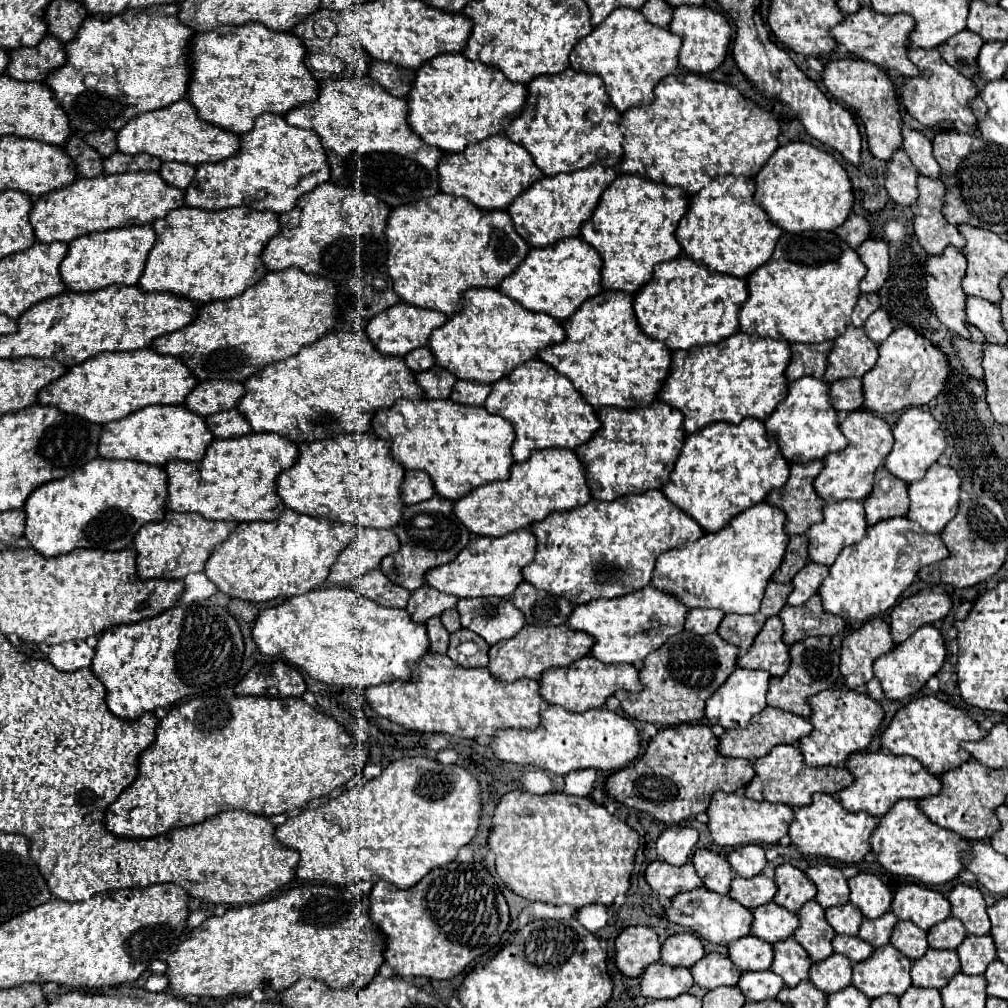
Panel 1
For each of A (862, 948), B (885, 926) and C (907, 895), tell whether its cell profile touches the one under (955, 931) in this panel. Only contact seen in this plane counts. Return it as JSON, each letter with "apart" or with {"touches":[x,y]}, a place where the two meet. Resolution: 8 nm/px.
{"A":"apart","B":"apart","C":{"touches":[938,922]}}

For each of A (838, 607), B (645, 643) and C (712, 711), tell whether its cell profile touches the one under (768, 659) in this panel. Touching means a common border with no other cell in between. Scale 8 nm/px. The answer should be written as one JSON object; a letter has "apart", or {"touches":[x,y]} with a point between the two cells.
{"A":"apart","B":"apart","C":{"touches":[755,669]}}

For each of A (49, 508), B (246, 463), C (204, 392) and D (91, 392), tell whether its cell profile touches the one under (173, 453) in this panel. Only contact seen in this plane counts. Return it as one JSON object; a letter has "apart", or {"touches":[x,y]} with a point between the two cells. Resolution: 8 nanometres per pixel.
{"A":{"touches":[131,459]},"B":{"touches":[190,460]},"C":{"touches":[193,411]},"D":{"touches":[141,409]}}

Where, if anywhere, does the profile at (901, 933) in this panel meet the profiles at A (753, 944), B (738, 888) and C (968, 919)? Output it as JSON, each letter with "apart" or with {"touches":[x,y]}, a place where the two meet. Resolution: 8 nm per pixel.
{"A":"apart","B":"apart","C":"apart"}

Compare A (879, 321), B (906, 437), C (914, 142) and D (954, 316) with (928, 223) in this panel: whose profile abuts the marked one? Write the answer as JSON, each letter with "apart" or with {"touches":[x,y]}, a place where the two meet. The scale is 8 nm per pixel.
{"A":"apart","B":"apart","C":{"touches":[929,177]},"D":{"touches":[945,248]}}

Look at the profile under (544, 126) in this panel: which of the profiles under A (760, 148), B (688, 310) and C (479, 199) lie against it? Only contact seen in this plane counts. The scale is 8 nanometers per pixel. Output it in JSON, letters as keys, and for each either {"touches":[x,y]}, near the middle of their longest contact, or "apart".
{"A":{"touches":[623,140]},"B":"apart","C":{"touches":[526,151]}}

